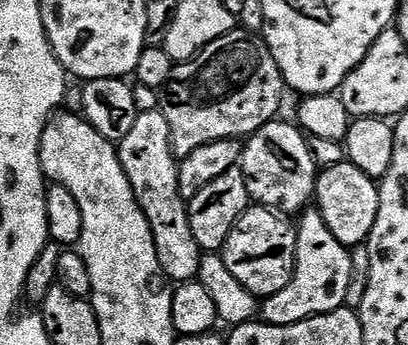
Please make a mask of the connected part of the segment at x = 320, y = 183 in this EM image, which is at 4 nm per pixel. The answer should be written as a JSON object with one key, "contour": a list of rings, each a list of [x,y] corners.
{"contour":[[[344,159],[340,165],[322,170],[316,176],[313,201],[321,219],[325,219],[325,227],[333,231],[337,243],[348,247],[362,246],[373,231],[373,223],[377,223],[379,185],[376,178],[365,175],[365,171]]]}

